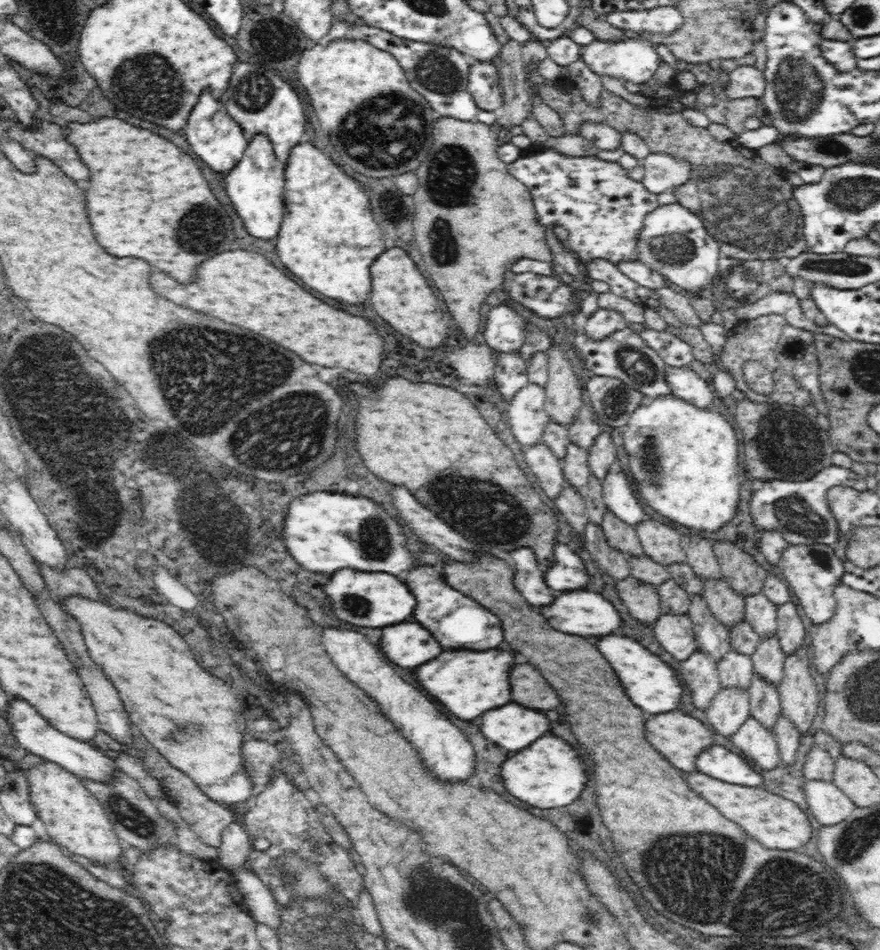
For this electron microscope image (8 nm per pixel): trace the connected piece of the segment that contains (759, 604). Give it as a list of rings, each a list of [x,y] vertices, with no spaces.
[[[761,592],[745,597],[745,621],[750,623],[761,638],[775,636],[777,610],[777,605]]]

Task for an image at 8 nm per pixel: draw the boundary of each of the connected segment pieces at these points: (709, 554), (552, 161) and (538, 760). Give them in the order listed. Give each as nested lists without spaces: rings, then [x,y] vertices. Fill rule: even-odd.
[[[685,534],[682,535],[681,545],[686,551],[687,563],[700,578],[722,578],[712,541],[698,534]]]
[[[551,148],[537,149],[532,155],[523,154],[518,160],[507,163],[509,173],[517,178],[532,195],[534,209],[538,213],[538,225],[562,226],[569,234],[564,246],[578,255],[580,262],[590,260],[618,262],[638,262],[637,239],[642,234],[645,218],[660,207],[658,196],[648,192],[640,181],[630,179],[628,170],[617,162],[602,161],[598,157],[572,157],[560,154]]]
[[[550,736],[538,738],[534,746],[520,752],[511,752],[509,756],[501,768],[506,792],[536,808],[563,810],[567,804],[574,802],[580,796],[588,780],[580,756],[560,738],[550,738]]]

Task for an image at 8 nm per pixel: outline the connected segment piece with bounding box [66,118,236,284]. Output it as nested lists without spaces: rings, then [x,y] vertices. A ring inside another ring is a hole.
[[[100,118],[100,122],[88,124],[70,122],[68,130],[66,142],[78,148],[82,162],[90,168],[88,218],[98,244],[108,254],[142,258],[186,284],[202,260],[232,250],[236,242],[232,220],[210,192],[196,160],[178,146],[120,118]]]

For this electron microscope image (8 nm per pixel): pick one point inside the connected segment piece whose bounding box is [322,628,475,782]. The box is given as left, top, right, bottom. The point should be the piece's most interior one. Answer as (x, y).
(448, 755)

